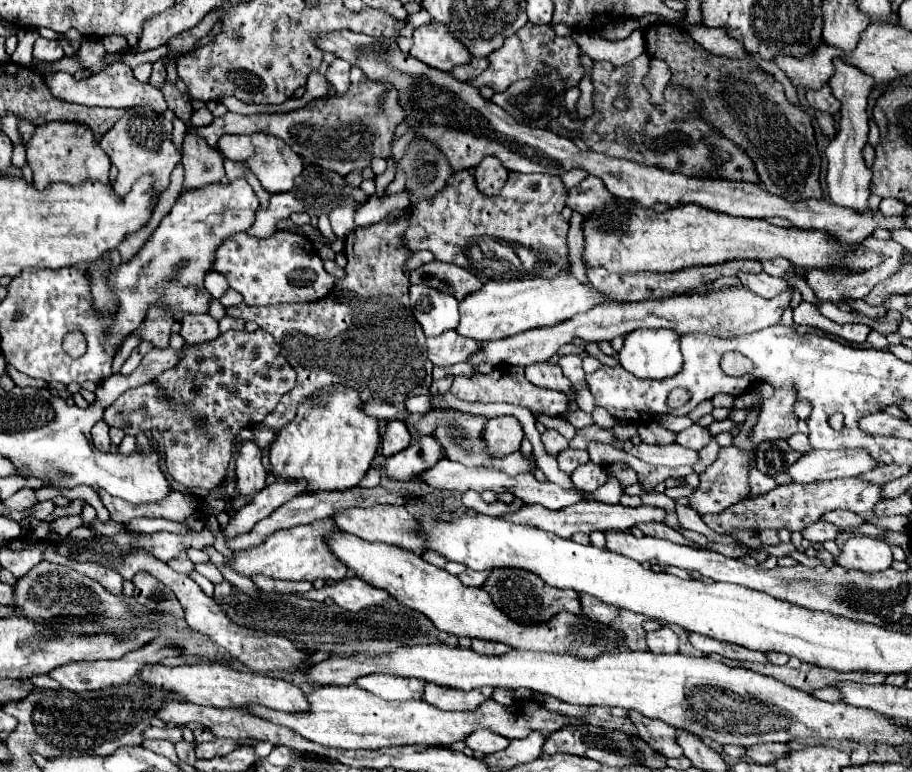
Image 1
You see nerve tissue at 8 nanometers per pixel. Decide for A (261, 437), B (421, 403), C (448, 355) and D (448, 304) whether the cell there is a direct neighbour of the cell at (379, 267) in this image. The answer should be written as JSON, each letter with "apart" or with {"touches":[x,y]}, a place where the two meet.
{"A":{"touches":[268,426]},"B":{"touches":[416,395]},"C":{"touches":[427,353]},"D":{"touches":[413,313]}}

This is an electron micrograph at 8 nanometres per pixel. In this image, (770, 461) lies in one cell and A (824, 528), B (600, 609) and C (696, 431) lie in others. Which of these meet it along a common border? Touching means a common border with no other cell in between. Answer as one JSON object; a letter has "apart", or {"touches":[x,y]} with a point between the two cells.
{"A":"apart","B":"apart","C":"apart"}

